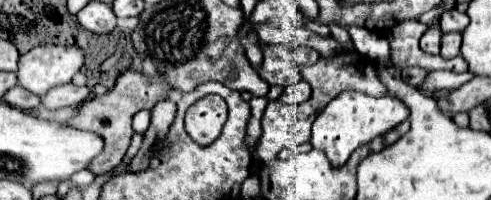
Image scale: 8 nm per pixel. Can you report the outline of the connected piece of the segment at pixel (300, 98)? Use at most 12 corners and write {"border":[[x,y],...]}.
{"border":[[306,81],[284,89],[280,101],[300,105],[312,95]]}

